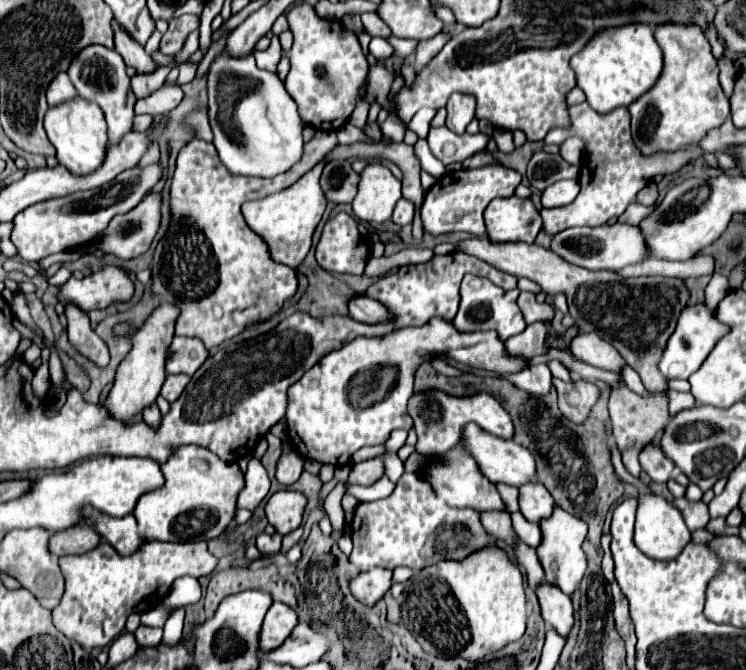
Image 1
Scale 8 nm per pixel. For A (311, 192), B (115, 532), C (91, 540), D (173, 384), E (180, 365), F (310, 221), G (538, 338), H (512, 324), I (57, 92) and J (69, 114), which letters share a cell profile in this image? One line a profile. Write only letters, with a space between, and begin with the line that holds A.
A F
B
C
D
E
G
H
I
J

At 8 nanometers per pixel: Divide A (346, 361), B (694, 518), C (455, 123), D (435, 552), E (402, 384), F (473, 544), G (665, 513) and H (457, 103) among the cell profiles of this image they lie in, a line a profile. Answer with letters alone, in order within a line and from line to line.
A E
B
C H
D F
G

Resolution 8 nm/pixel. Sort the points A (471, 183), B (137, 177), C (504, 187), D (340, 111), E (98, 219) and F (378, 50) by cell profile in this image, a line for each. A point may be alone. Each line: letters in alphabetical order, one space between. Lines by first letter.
A C
B E
D
F

